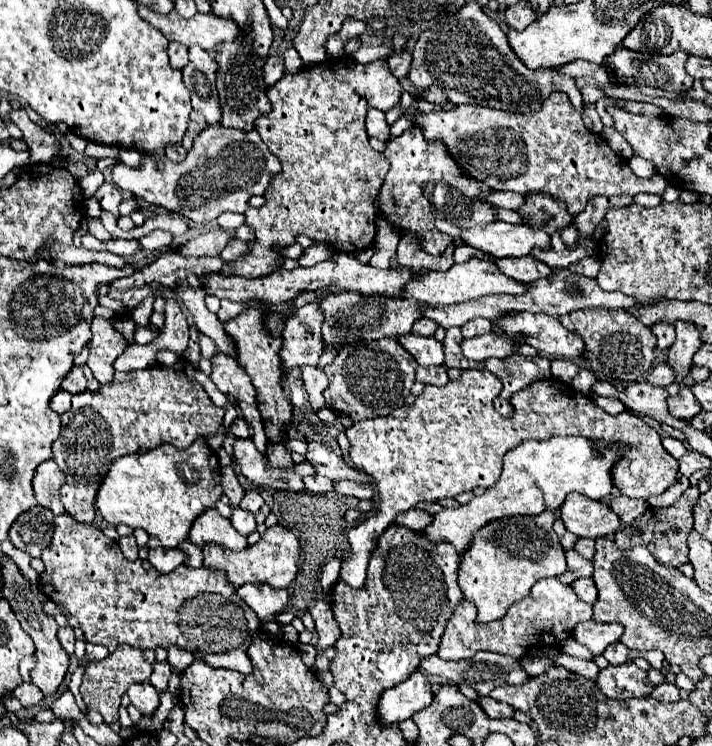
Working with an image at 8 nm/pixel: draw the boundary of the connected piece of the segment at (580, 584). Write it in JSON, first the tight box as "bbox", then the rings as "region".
{"bbox":[572,578,598,604],"region":[[[580,578],[572,584],[572,588],[576,590],[576,596],[588,604],[594,604],[598,598],[598,590],[596,590],[596,584],[592,578]]]}

